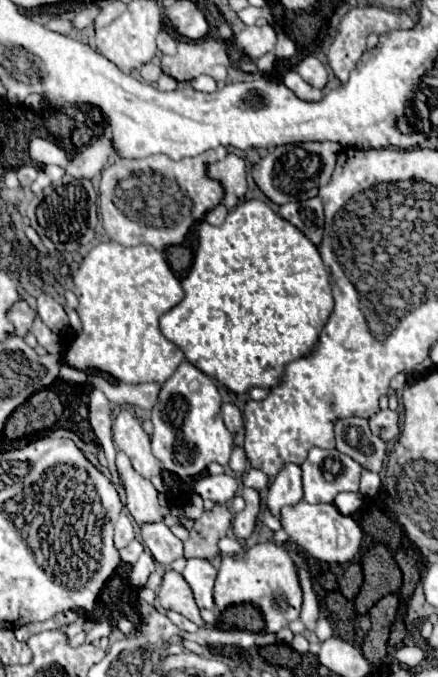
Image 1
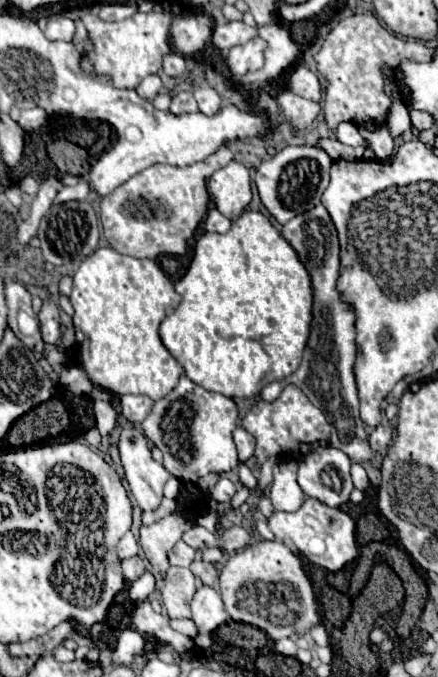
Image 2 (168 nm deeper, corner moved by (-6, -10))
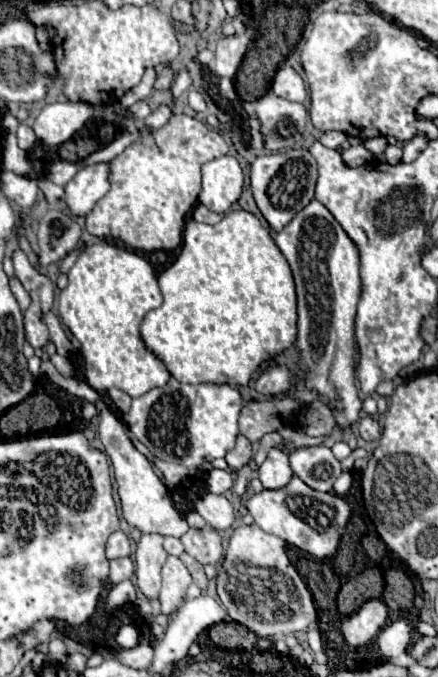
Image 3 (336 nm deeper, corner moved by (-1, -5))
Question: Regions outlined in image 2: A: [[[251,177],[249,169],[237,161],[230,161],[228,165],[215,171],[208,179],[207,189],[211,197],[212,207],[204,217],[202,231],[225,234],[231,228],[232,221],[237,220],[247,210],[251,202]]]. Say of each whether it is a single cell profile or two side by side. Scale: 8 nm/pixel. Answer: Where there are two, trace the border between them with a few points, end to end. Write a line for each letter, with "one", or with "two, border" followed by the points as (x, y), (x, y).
A: two, border (212, 206), (218, 209), (231, 222)

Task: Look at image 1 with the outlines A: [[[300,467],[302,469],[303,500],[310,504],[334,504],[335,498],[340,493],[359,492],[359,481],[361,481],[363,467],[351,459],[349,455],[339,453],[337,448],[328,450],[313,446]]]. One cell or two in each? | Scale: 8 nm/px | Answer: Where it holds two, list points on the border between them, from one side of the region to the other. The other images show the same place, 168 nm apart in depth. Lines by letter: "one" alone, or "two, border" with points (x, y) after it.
A: one

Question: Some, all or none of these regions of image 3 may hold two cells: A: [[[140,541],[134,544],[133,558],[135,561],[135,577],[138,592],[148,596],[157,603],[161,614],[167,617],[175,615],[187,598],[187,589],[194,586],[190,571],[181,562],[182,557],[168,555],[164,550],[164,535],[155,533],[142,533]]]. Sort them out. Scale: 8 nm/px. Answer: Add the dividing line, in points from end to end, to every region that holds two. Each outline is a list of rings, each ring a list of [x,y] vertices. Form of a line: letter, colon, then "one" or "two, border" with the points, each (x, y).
A: two, border (169, 555), (160, 570), (161, 584), (156, 600)

